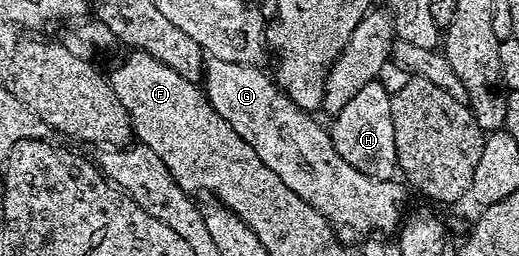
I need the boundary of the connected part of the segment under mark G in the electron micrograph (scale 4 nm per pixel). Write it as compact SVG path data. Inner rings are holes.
M209 60L202 88L214 111L218 111L218 115L254 147L262 163L331 224L358 231L376 230L382 235L399 228L402 219L399 210L406 201L407 186L396 179L375 180L350 166L342 155L338 155L331 132L325 126L323 129L311 112L297 107L260 67Z

